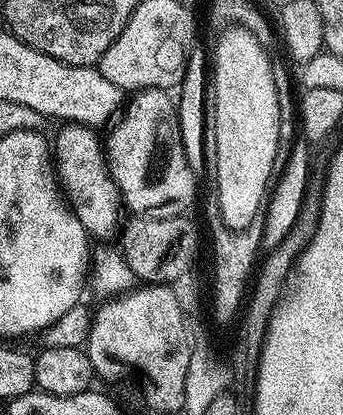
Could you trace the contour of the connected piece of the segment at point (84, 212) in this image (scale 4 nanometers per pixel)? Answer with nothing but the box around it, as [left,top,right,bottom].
[53,123,121,237]

